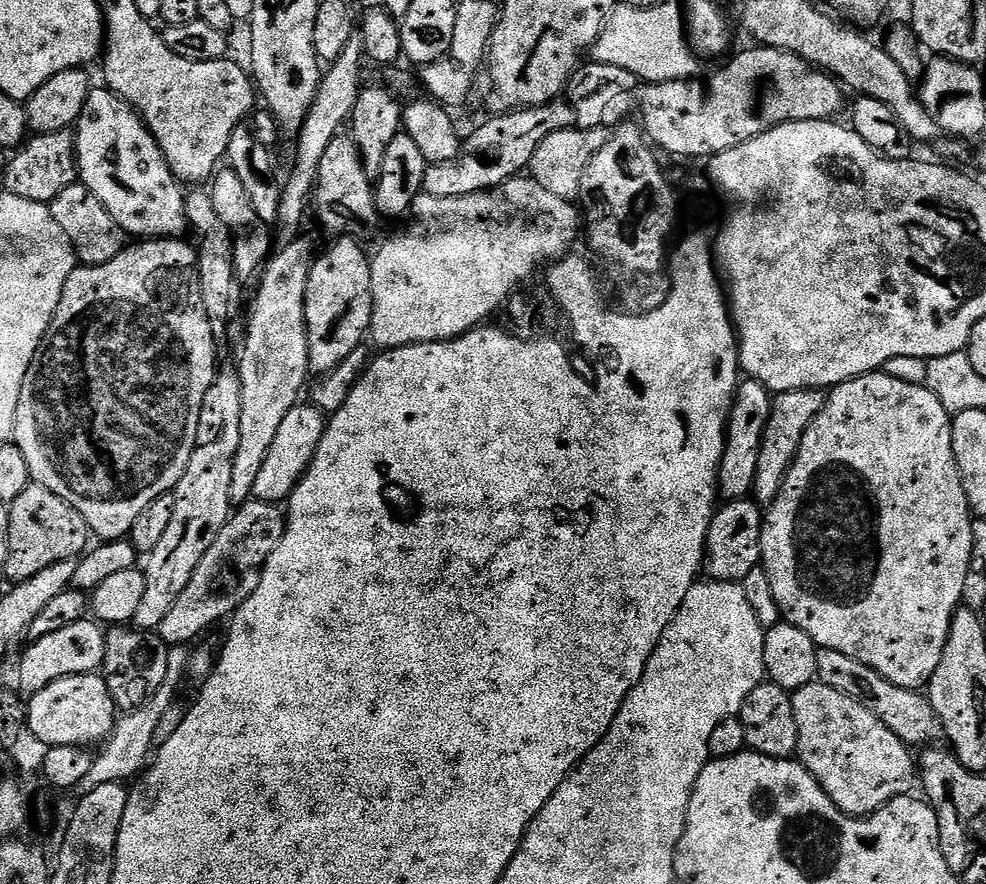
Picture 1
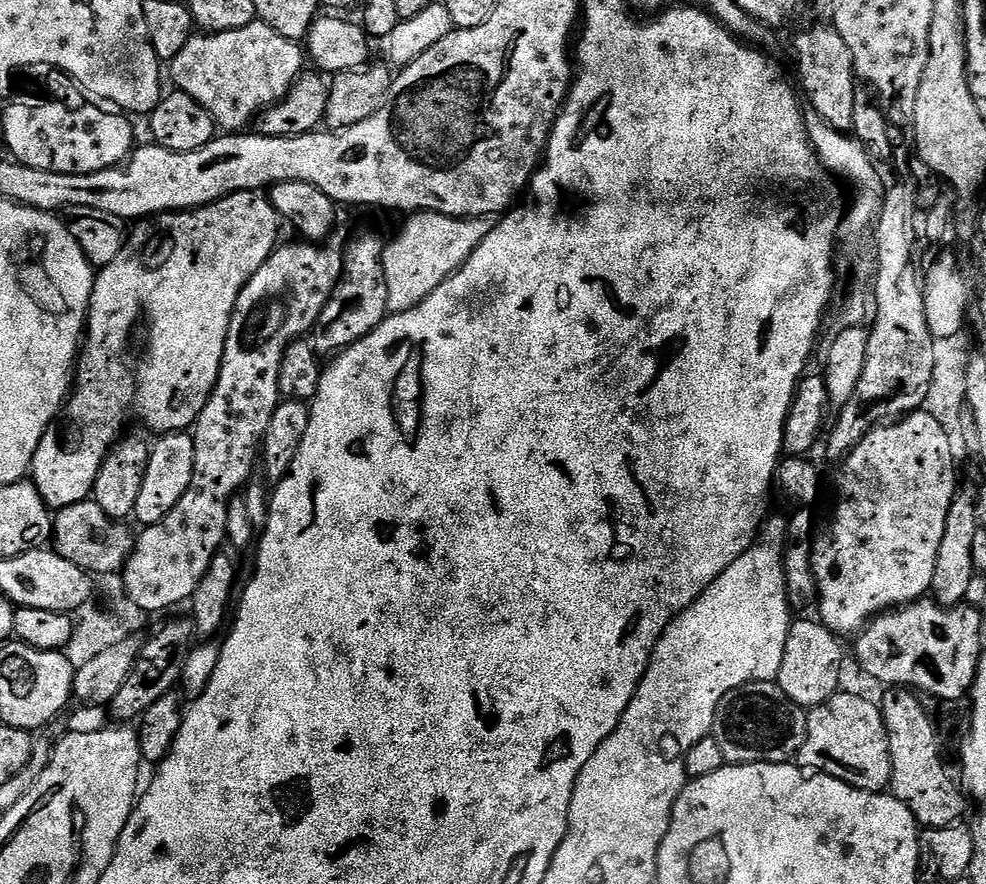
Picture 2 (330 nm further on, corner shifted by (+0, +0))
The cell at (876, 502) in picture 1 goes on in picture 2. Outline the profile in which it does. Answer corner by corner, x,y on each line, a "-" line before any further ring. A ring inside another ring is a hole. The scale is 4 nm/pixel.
925,410
909,412
903,418
877,426
871,432
867,432
854,446
852,452
844,457
839,465
840,477
836,480
836,492
840,497
836,500
836,509
832,512
832,521
824,528
824,533
815,537
812,546
812,569
816,579
816,595
818,608
820,604
819,619
831,632
843,634
843,632
859,633
868,625
868,621
880,613
899,608
905,604
912,604
916,600
925,599
929,595
934,578
934,566
938,562
938,546
942,546
942,534
946,534
946,514
950,514
952,499
956,497
958,485
956,485
956,464
952,461
954,447
944,430
938,424
937,419

